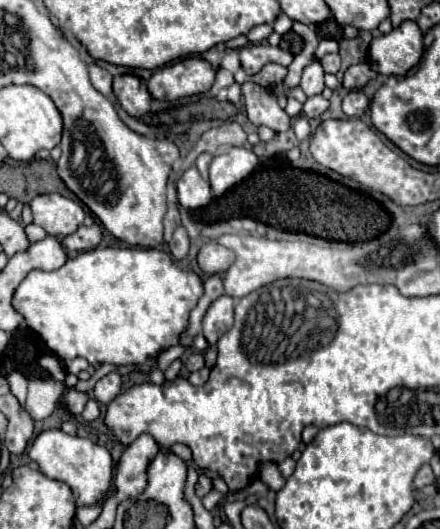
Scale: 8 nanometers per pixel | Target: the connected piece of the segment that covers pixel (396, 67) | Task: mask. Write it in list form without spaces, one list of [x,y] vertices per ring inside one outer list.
[[[404,21],[388,35],[372,39],[368,61],[382,75],[406,75],[422,57],[422,31],[416,21]]]

